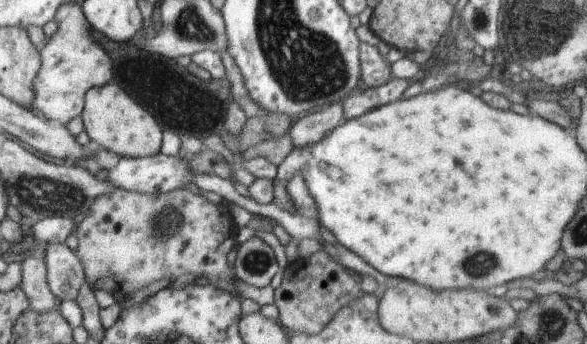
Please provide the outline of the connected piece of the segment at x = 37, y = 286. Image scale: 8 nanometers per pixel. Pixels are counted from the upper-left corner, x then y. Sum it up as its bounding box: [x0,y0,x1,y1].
[20,258,54,313]

